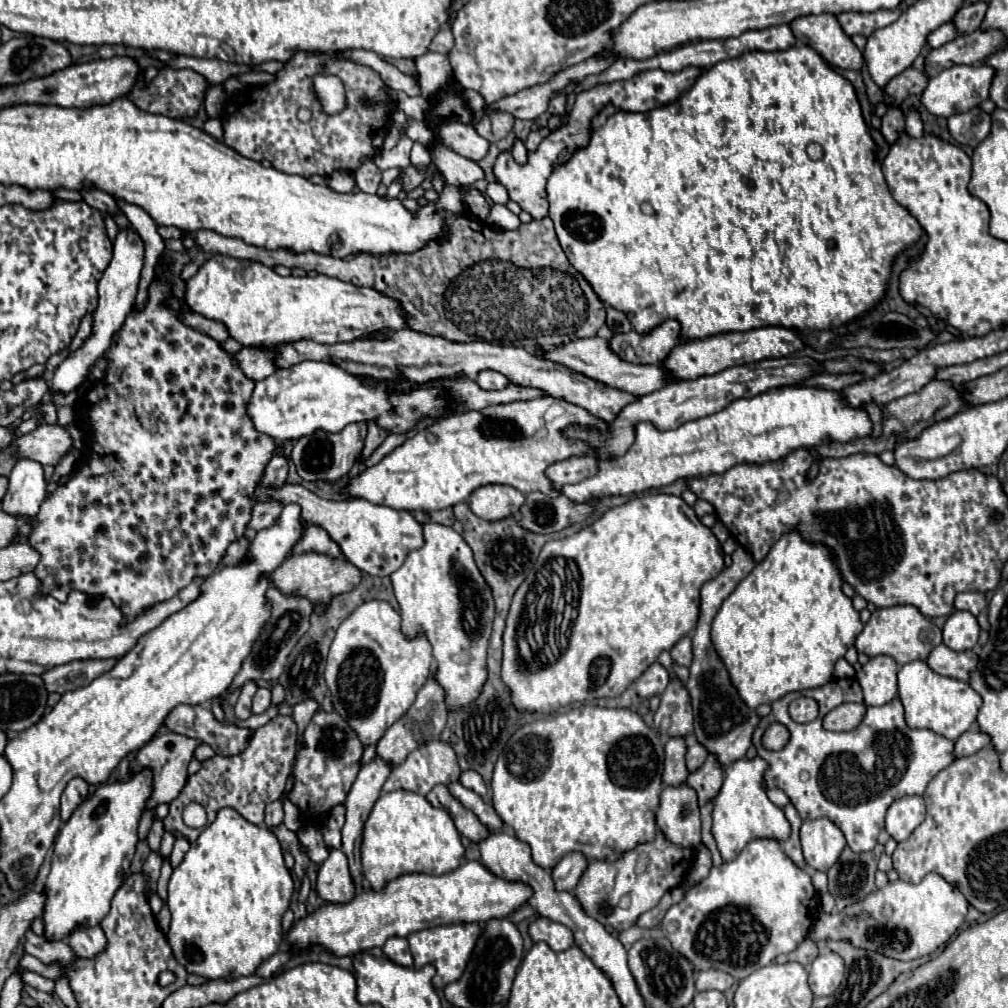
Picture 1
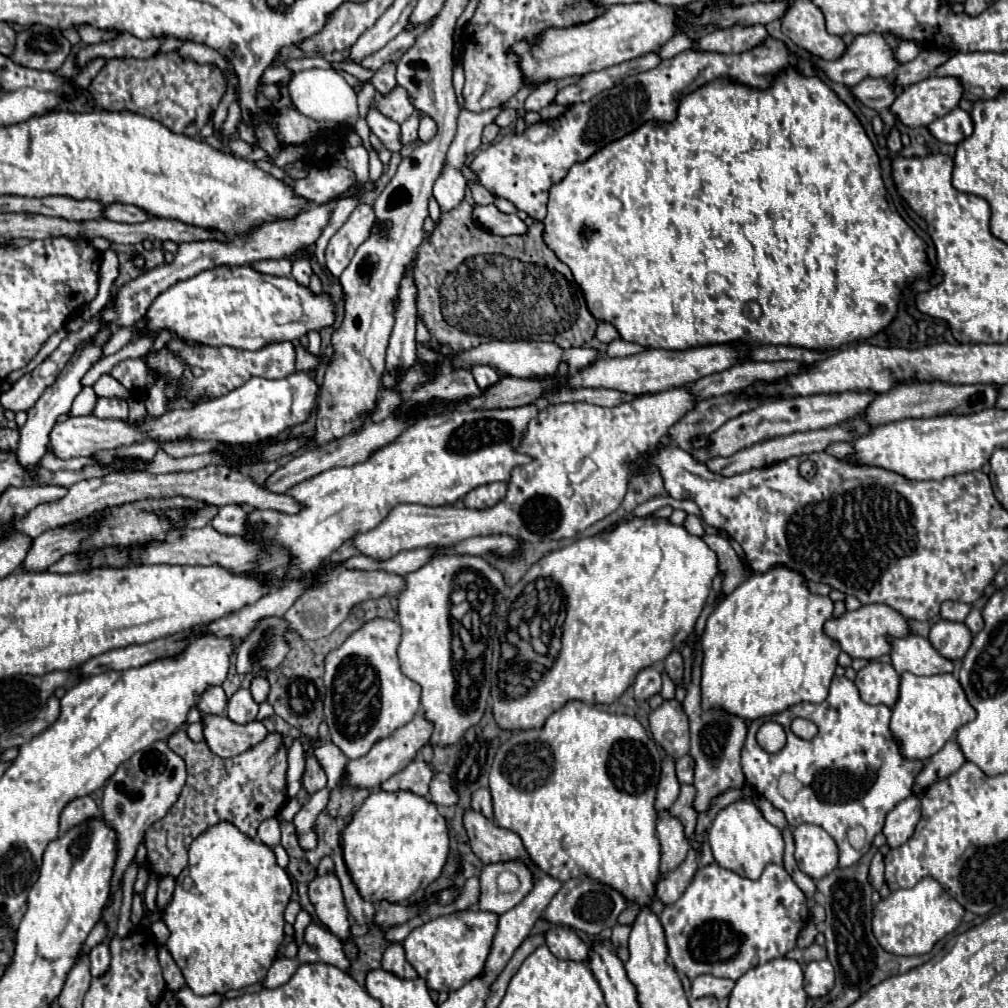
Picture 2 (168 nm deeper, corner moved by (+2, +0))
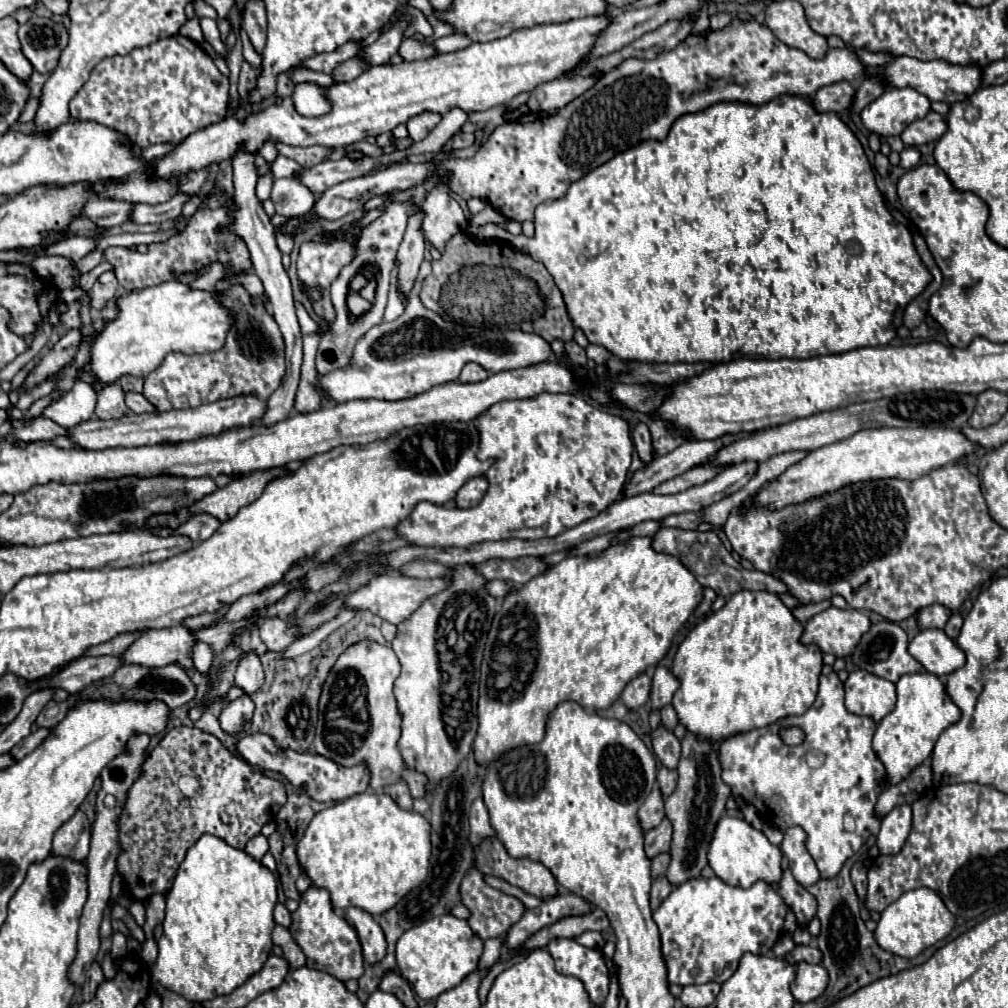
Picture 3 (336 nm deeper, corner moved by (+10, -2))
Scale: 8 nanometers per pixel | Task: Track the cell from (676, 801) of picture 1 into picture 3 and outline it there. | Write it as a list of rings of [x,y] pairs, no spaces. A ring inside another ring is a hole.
[[[659,854],[659,856],[651,862],[651,876],[653,876],[653,878],[665,876],[667,864],[669,864],[669,854]]]

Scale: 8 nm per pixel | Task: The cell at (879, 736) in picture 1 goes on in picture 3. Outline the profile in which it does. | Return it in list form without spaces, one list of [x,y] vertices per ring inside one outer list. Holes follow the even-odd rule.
[[[835,672],[819,678],[819,692],[813,706],[801,714],[801,716],[789,716],[783,718],[771,726],[757,728],[745,734],[739,734],[719,748],[719,762],[721,762],[721,778],[731,788],[731,794],[741,796],[745,802],[753,804],[759,814],[767,818],[771,824],[775,824],[781,832],[785,832],[791,826],[801,826],[807,834],[805,846],[809,854],[813,856],[821,878],[831,878],[841,870],[847,858],[851,858],[869,836],[877,834],[881,818],[873,814],[873,806],[883,792],[883,786],[879,784],[885,778],[885,770],[881,762],[877,762],[877,756],[871,748],[871,738],[875,730],[875,722],[867,716],[855,716],[847,712],[843,702],[843,682],[837,678]],[[783,726],[797,726],[805,732],[805,740],[797,746],[787,746],[779,730]],[[851,812],[855,818],[855,832],[847,832],[843,828],[843,814]]]

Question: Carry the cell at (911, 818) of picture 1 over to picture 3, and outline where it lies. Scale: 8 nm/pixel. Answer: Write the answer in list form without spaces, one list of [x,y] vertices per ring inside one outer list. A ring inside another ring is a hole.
[[[895,806],[883,820],[877,834],[877,846],[881,854],[899,854],[911,830],[911,806]]]

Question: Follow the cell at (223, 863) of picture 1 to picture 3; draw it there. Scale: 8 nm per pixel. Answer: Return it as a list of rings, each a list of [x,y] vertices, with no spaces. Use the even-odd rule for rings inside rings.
[[[201,836],[197,840],[195,846],[191,846],[187,850],[187,856],[185,860],[181,862],[179,866],[179,872],[177,872],[177,878],[171,886],[171,890],[167,892],[167,914],[165,914],[165,920],[163,920],[163,936],[159,938],[159,954],[157,954],[157,960],[151,968],[151,976],[167,990],[183,996],[185,1000],[189,1002],[205,1002],[205,1000],[211,1000],[215,996],[225,996],[225,994],[231,994],[235,988],[239,988],[247,978],[251,978],[253,974],[257,974],[265,960],[269,958],[271,954],[271,948],[273,948],[273,942],[271,942],[271,932],[273,932],[273,908],[277,904],[277,882],[275,882],[275,876],[257,860],[249,858],[243,850],[237,850],[233,846],[229,846],[227,842],[221,842],[221,838],[215,838],[215,836]]]

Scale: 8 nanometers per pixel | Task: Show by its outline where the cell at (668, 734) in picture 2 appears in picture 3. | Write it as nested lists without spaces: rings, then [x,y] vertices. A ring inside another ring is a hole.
[[[663,726],[659,730],[655,730],[653,732],[653,750],[665,768],[669,768],[669,770],[677,768],[679,756],[681,756],[681,744],[673,732],[665,730]]]

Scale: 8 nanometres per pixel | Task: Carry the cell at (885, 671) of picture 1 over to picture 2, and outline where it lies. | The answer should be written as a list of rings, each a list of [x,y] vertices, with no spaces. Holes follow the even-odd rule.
[[[869,662],[857,672],[855,686],[863,702],[893,706],[897,702],[899,674],[889,662]]]

